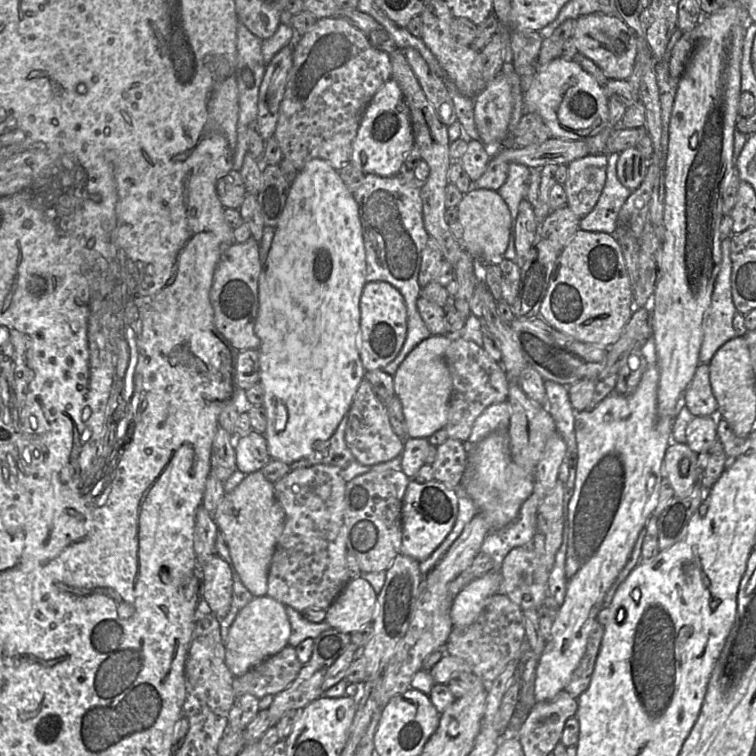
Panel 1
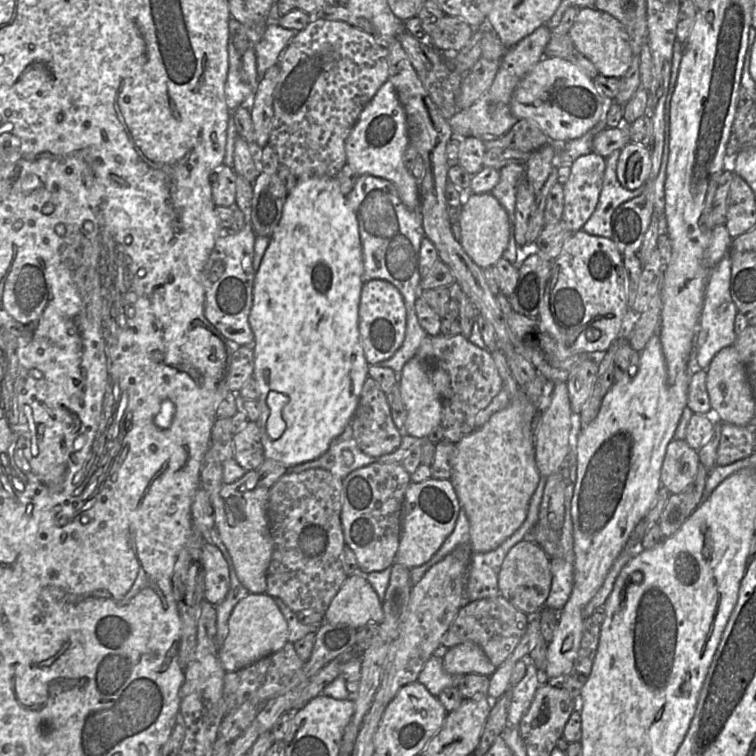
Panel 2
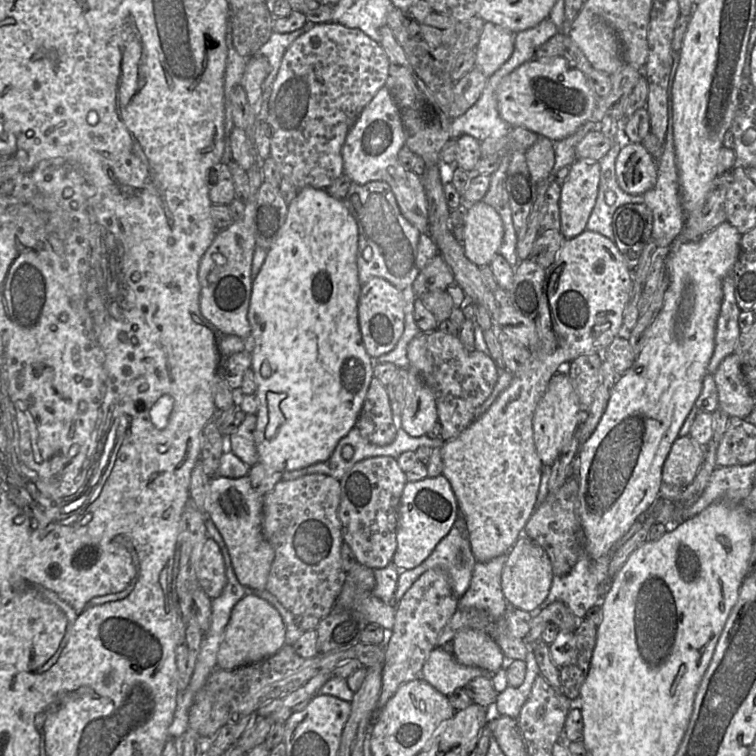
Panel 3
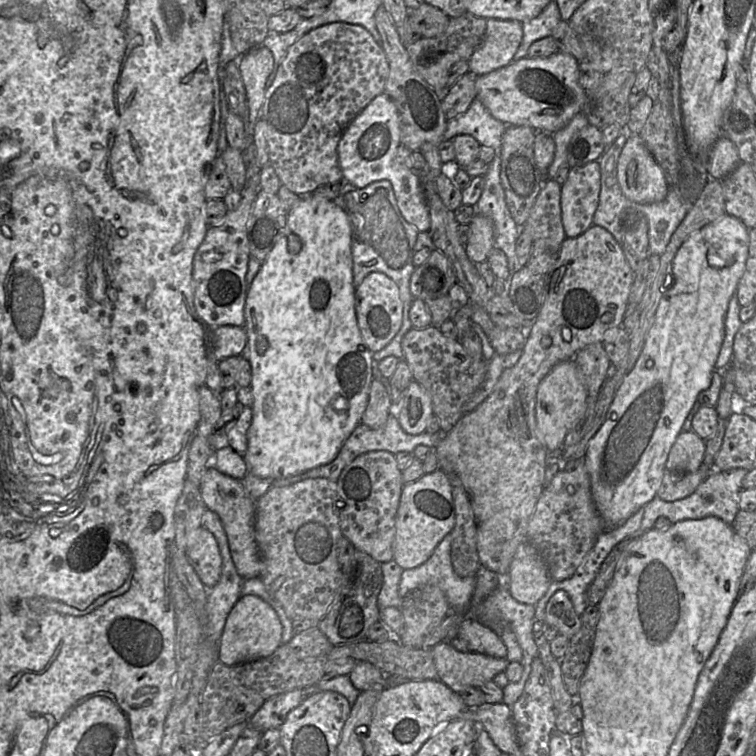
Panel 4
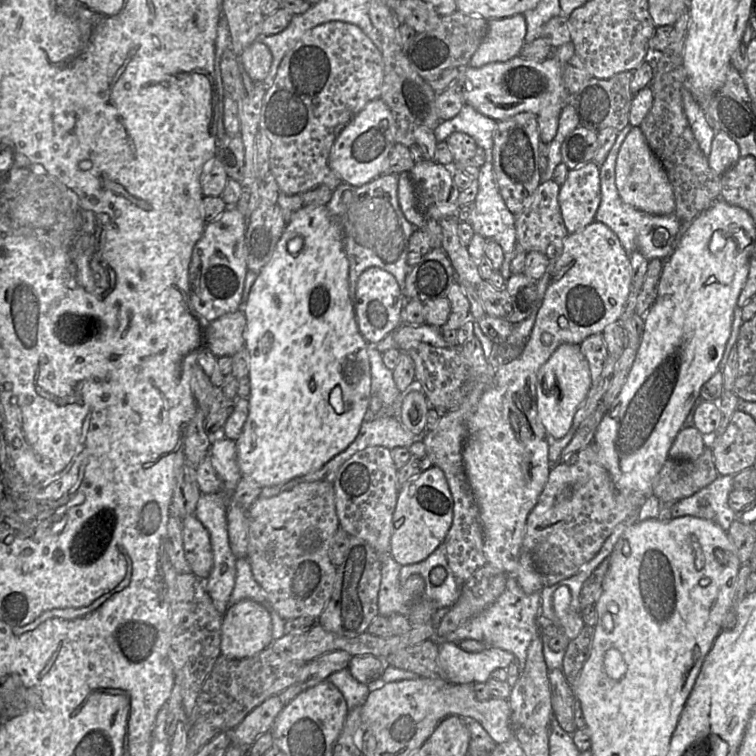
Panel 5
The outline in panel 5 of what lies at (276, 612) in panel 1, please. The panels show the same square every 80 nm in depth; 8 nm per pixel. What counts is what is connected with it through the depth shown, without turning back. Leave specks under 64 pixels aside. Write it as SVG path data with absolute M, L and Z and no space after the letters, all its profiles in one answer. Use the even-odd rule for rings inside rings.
M244 599L228 607L222 622L222 655L250 657L270 647L273 640L271 617L261 604Z

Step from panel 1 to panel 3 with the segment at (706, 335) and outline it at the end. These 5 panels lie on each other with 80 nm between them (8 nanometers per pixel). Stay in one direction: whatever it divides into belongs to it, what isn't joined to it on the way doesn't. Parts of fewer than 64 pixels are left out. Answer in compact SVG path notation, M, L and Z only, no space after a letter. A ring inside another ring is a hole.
M732 275L726 276L722 283L723 299L716 323L715 349L709 365L708 374L714 374L725 357L734 353L741 334L738 317L741 310L737 305Z

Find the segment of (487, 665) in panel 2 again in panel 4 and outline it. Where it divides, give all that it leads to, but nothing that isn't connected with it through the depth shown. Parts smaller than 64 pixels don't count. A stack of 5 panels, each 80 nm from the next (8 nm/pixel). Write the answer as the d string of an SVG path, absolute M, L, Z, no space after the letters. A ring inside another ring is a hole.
M463 618L458 628L457 638L467 643L469 652L506 658L507 649L501 638L477 619Z

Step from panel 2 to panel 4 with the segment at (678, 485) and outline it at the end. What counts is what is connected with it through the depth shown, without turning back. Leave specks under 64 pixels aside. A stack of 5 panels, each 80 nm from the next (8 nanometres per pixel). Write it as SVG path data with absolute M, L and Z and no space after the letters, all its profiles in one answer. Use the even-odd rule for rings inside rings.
M693 430L681 431L677 436L665 463L666 470L673 473L692 473L700 469L706 451L706 440L699 437Z

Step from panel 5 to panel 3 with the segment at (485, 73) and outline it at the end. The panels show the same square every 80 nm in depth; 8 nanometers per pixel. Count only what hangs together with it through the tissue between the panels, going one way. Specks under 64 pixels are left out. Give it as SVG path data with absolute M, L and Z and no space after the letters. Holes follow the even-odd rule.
M563 56L527 61L505 76L497 88L499 114L511 128L523 127L554 142L589 121L598 99L586 75Z

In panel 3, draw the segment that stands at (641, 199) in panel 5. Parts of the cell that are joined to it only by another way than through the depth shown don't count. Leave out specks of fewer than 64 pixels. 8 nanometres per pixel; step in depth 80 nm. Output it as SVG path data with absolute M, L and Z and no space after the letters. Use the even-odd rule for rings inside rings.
M625 143L615 163L620 188L630 195L643 194L657 182L657 161L642 143Z

